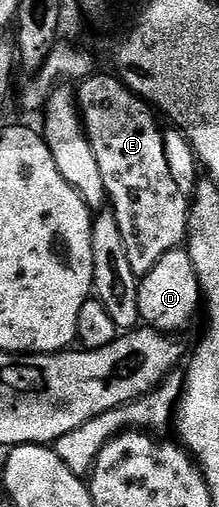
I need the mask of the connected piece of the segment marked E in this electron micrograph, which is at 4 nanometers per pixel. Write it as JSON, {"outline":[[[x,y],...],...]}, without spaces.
{"outline":[[[94,73],[79,83],[76,92],[85,132],[91,141],[91,149],[95,149],[95,161],[99,161],[103,185],[109,194],[108,206],[115,213],[115,221],[119,221],[119,229],[123,232],[123,245],[127,245],[131,269],[135,269],[138,277],[146,275],[155,269],[155,265],[159,265],[159,261],[163,261],[163,257],[167,257],[167,253],[178,250],[186,242],[190,196],[184,195],[175,185],[175,177],[171,177],[171,168],[167,166],[165,131],[157,124],[158,116],[154,108],[113,73]]]}

